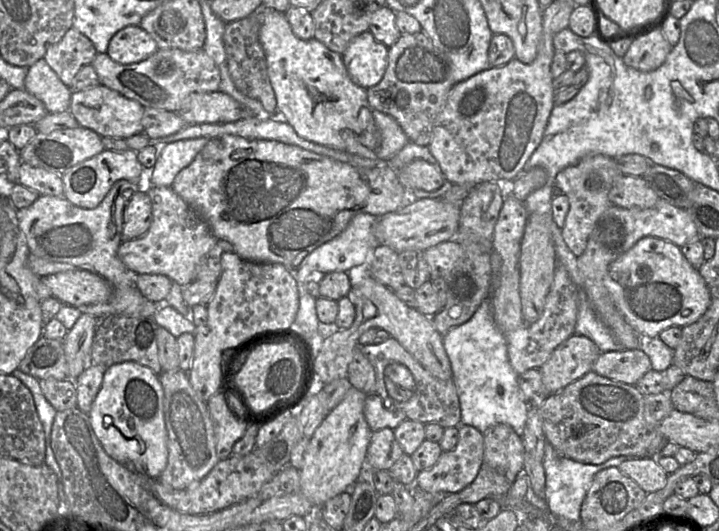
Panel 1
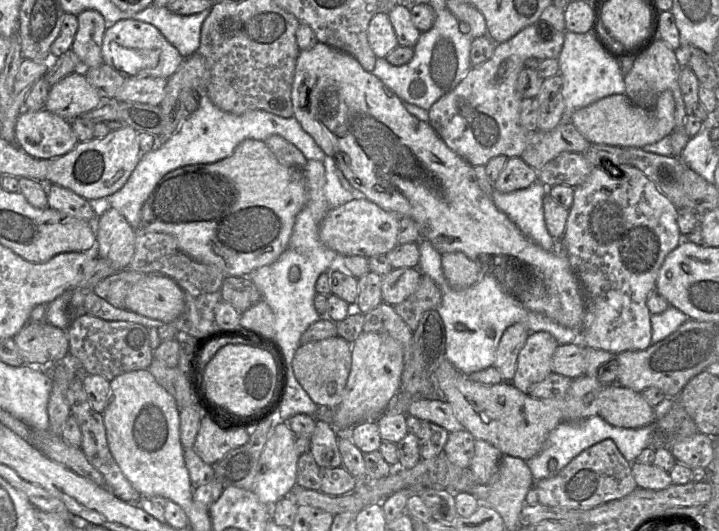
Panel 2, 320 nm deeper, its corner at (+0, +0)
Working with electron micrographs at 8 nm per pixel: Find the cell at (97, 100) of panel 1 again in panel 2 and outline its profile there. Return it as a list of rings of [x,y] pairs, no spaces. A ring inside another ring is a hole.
[[[80,69],[50,88],[45,110],[71,121],[101,104],[102,98],[87,81],[83,69]]]

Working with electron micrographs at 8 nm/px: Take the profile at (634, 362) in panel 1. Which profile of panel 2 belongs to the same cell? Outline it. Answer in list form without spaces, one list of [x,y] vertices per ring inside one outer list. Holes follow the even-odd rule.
[[[579,342],[559,345],[553,355],[552,372],[571,379],[585,375],[584,345]]]

